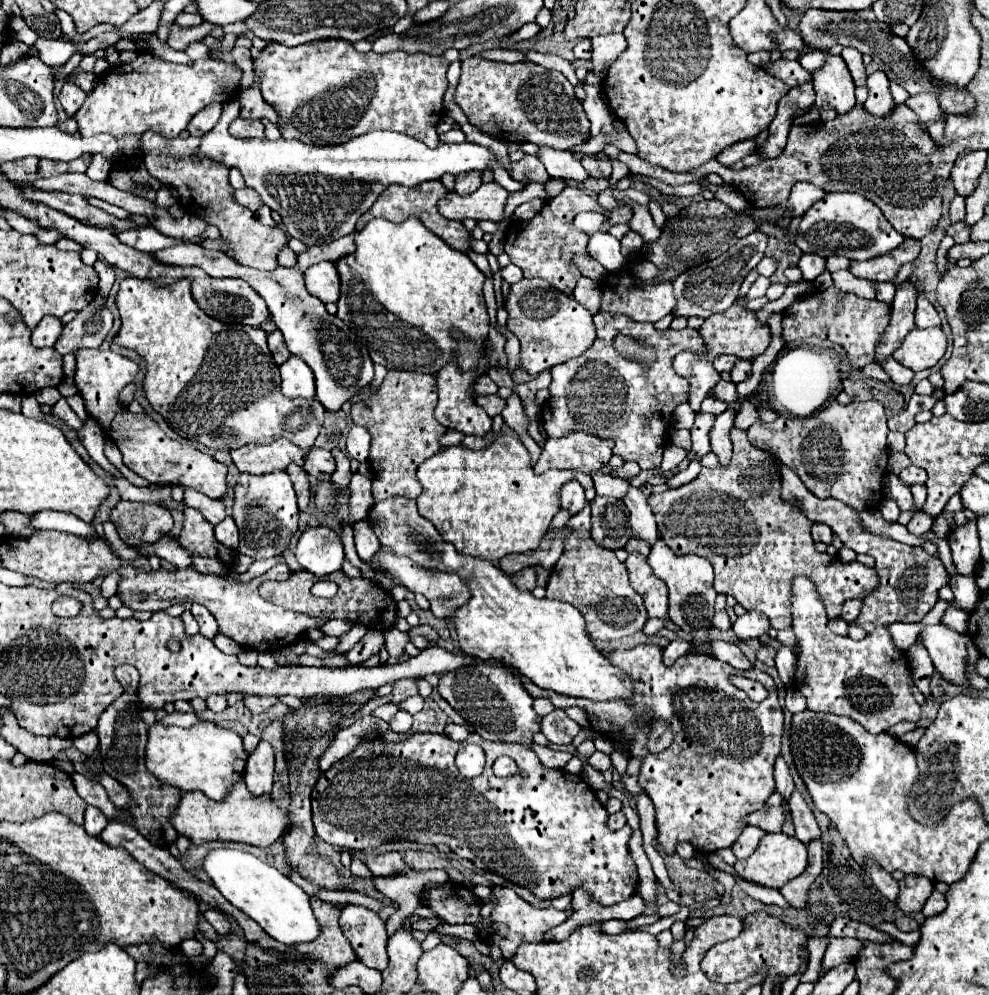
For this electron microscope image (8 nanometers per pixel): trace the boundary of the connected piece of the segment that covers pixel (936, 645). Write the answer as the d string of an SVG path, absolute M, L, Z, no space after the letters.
M941 624L925 626L919 634L923 646L927 648L937 672L955 684L967 684L965 666L967 666L967 650L965 642L969 636L949 630Z

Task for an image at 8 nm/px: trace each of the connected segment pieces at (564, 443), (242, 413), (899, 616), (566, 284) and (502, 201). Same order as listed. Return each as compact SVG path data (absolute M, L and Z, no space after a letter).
M571 432L563 438L547 438L543 452L533 466L537 474L543 474L545 470L557 468L557 470L583 470L589 474L591 470L599 470L605 466L611 458L613 440L599 438L595 434L587 432Z
M129 276L121 280L115 302L121 316L121 330L115 340L125 348L131 346L139 356L145 358L145 396L179 436L205 444L213 450L233 450L251 442L267 444L267 440L275 440L279 436L303 450L313 446L325 420L325 408L315 398L291 400L281 394L281 378L277 374L279 366L273 362L269 352L265 330L213 320L199 308L191 294L191 282L185 278L179 278L169 286L159 286L151 278L139 280Z
M781 464L781 470L783 470L781 492L785 500L791 500L795 506L799 506L805 512L805 516L809 516L813 522L827 524L833 530L833 534L843 542L843 546L875 558L875 572L879 576L879 586L877 590L871 592L871 596L865 596L861 614L857 618L859 626L867 628L867 626L889 626L891 622L919 622L935 606L935 602L939 600L937 596L939 588L943 588L949 582L949 576L941 560L927 554L919 546L917 548L907 546L889 536L869 532L867 528L861 526L859 512L855 508L843 504L841 500L817 498L805 488L805 484L795 472L791 472L783 464Z
M567 184L559 196L549 198L545 202L543 210L535 218L531 218L527 222L517 222L513 226L509 224L507 234L505 234L505 252L509 254L511 262L523 270L525 278L543 278L545 282L549 282L551 286L555 286L557 290L561 290L565 294L573 292L581 274L573 266L571 254L575 254L575 252L581 254L587 248L587 234L579 232L573 226L573 216L583 210L607 212L597 204L595 196L587 194L585 190L581 190L575 184Z
M497 182L481 184L473 194L469 196L457 196L455 192L449 192L443 200L439 200L439 212L449 220L503 220L503 208L507 204L509 192L499 186Z

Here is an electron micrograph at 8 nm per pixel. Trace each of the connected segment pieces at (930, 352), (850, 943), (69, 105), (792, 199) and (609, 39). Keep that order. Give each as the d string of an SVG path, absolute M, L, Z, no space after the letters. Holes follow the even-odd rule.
M913 328L893 352L893 358L913 372L935 366L945 354L947 338L941 328Z
M831 938L827 952L823 956L823 972L819 972L819 978L831 968L835 968L843 962L855 960L859 950L863 950L863 942L857 938Z
M65 80L63 88L61 88L61 94L59 94L59 102L63 104L63 108L65 108L69 118L73 118L73 114L81 108L81 104L85 102L85 96L87 94L77 84Z
M799 182L795 184L795 188L791 190L791 196L789 196L789 202L787 202L787 208L793 216L799 216L799 214L805 214L817 200L821 200L825 196L825 192L813 184L807 184L807 182Z
M610 33L593 38L593 74L599 76L601 80L607 78L607 70L609 66L621 56L619 52L623 52L627 48L627 42L623 33ZM621 40L621 44L619 44Z

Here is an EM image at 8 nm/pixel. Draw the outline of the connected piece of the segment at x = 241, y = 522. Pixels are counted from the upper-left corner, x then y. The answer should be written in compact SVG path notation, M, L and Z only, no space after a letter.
M269 472L269 474L239 474L235 484L233 498L233 520L241 534L239 552L251 556L253 560L271 558L283 554L289 546L291 536L297 532L297 500L295 490L287 472Z

